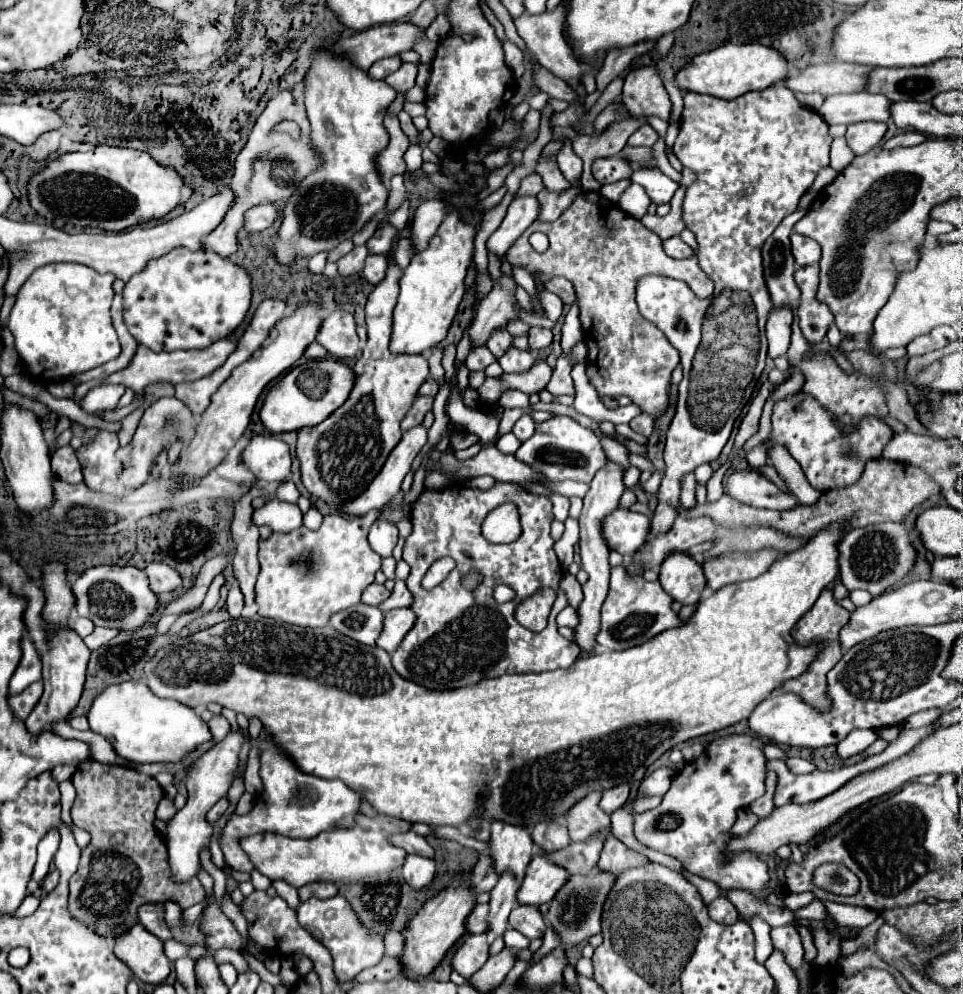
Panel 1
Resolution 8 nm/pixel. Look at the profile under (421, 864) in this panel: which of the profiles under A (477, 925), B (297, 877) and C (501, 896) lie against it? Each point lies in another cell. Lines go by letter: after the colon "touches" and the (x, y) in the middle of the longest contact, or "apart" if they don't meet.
A: apart
B: touches (403, 862)
C: apart

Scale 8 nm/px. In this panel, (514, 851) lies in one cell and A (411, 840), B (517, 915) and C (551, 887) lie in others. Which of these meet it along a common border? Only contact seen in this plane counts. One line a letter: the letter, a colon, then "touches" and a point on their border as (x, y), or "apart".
A: apart
B: apart
C: touches (527, 866)

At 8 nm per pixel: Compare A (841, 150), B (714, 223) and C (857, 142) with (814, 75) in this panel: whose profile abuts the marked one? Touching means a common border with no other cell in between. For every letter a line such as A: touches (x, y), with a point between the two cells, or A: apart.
A: apart
B: touches (787, 87)
C: apart

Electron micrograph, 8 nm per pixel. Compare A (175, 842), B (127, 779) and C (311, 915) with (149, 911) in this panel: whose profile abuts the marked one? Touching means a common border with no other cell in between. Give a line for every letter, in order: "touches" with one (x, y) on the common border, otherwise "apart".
A: apart
B: touches (142, 905)
C: apart

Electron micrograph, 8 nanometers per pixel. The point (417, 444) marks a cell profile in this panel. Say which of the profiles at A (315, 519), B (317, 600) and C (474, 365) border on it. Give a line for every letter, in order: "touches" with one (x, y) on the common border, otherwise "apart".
A: apart
B: touches (359, 515)
C: apart

